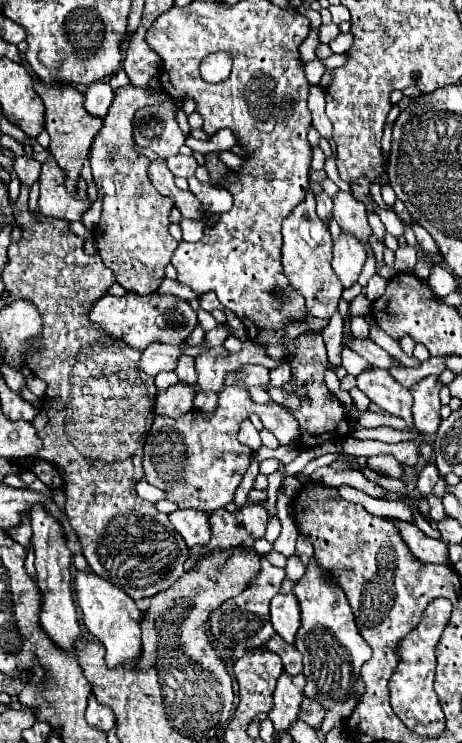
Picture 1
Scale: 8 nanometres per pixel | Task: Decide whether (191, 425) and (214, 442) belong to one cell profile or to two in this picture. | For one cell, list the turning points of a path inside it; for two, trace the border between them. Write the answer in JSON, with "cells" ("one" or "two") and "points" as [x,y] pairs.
{"cells":"one","points":[[208,426]]}

